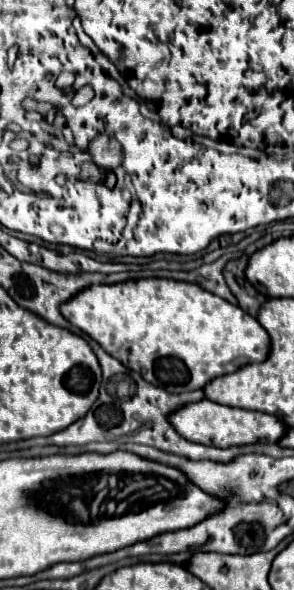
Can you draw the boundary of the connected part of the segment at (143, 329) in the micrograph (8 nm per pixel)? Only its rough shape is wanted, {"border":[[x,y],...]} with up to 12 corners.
{"border":[[188,282],[82,290],[60,310],[172,394],[264,362],[254,316]]}

